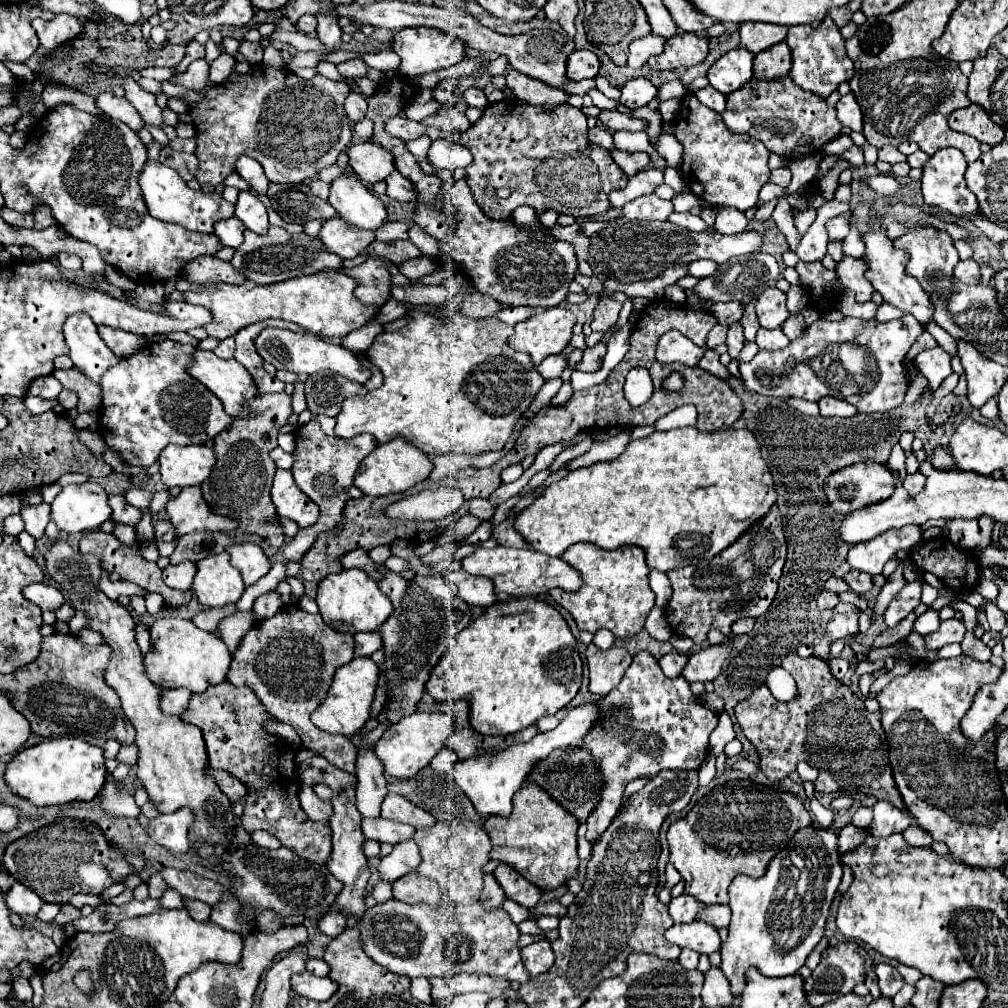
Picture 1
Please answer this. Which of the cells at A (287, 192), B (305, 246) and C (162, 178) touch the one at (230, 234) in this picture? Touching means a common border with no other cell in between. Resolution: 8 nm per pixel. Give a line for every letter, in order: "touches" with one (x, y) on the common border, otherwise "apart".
A: apart
B: touches (242, 241)
C: touches (220, 220)

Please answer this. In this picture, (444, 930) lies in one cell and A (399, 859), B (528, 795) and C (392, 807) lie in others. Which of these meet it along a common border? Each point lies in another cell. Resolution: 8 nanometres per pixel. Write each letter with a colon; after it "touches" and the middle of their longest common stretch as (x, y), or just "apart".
A: touches (419, 851)
B: touches (489, 839)
C: touches (426, 827)

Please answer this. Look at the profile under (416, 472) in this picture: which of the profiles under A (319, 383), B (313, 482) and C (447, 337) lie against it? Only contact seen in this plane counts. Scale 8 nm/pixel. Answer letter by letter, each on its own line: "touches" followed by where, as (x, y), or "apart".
A: apart
B: touches (360, 463)
C: touches (407, 441)

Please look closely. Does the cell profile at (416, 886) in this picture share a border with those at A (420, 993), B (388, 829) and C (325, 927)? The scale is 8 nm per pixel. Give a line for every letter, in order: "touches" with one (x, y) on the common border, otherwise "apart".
A: apart
B: apart
C: apart

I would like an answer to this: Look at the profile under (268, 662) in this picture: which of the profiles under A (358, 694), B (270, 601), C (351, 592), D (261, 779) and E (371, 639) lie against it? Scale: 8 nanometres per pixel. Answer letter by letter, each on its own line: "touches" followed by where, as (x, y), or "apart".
A: touches (322, 701)
B: touches (272, 615)
C: touches (330, 626)
D: touches (254, 694)
E: touches (354, 645)

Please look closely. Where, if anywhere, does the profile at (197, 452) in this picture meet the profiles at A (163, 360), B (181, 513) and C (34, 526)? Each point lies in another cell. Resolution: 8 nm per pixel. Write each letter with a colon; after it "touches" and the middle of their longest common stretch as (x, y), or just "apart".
A: touches (179, 445)
B: touches (190, 486)
C: apart

